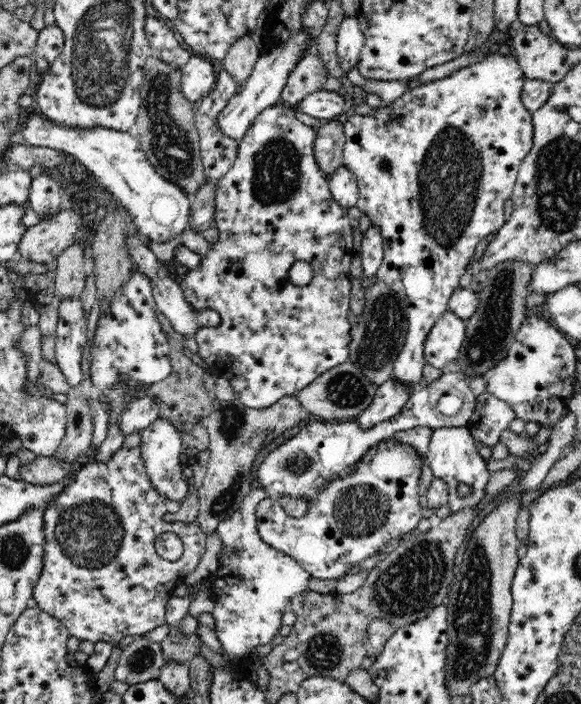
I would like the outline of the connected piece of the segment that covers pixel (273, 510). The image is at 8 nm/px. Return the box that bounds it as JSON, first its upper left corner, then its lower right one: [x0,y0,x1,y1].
[256,437,423,580]

